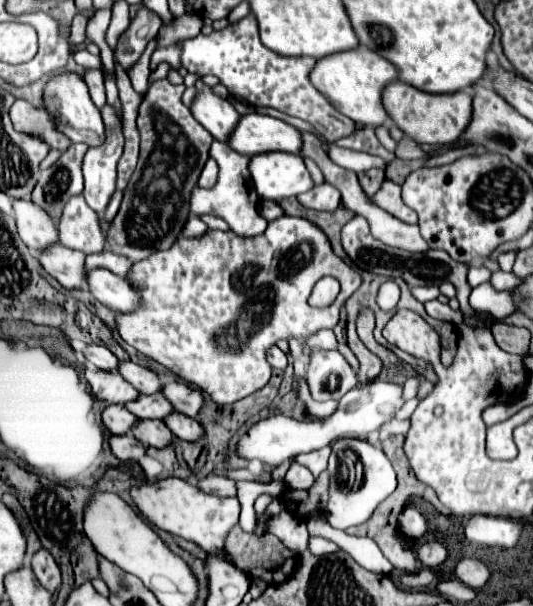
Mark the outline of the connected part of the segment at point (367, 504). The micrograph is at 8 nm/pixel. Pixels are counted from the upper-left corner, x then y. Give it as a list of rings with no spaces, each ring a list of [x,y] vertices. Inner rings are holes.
[[[351,439],[349,443],[339,443],[341,449],[353,449],[361,463],[363,463],[363,483],[357,491],[343,491],[339,485],[337,485],[337,471],[331,473],[331,485],[329,485],[329,501],[327,501],[327,507],[325,507],[325,517],[329,513],[329,525],[335,527],[335,529],[347,529],[351,525],[361,525],[365,523],[373,511],[377,509],[379,503],[383,503],[397,487],[397,479],[395,479],[395,471],[389,463],[389,459],[385,457],[383,451],[375,449],[371,443],[367,441],[359,441],[359,439]]]

